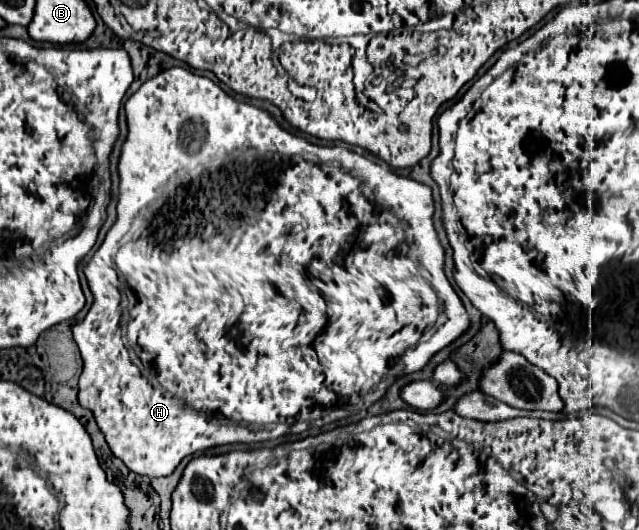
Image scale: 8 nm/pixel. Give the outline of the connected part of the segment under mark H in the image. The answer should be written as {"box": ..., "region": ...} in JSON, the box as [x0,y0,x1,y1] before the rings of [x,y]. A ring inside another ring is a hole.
{"box":[72,67,470,477],"region":[[[172,67],[158,73],[154,79],[148,79],[134,95],[128,97],[124,109],[128,135],[122,143],[122,153],[118,161],[118,217],[116,223],[108,229],[102,247],[94,253],[88,267],[84,269],[88,287],[94,295],[94,303],[86,317],[72,327],[72,337],[76,337],[74,341],[84,361],[84,369],[78,379],[78,403],[94,413],[94,419],[104,433],[108,447],[130,471],[146,477],[168,477],[174,473],[184,457],[208,451],[224,443],[276,440],[290,432],[298,435],[306,431],[306,423],[312,421],[320,428],[325,423],[338,421],[338,417],[350,417],[360,407],[368,407],[380,401],[388,387],[396,381],[396,377],[424,369],[438,351],[454,343],[470,329],[470,315],[444,273],[446,251],[440,245],[434,227],[434,201],[432,189],[428,185],[408,177],[400,177],[392,173],[386,165],[380,165],[360,153],[352,153],[346,147],[322,149],[318,145],[310,145],[302,137],[282,129],[272,113],[250,103],[236,101],[208,77],[196,75],[184,67]],[[118,281],[124,283],[124,291],[130,293],[128,315],[132,319],[126,323],[128,343],[138,353],[142,363],[154,367],[158,385],[164,391],[154,391],[150,381],[142,377],[142,371],[132,365],[130,355],[126,355],[126,345],[122,347],[122,311],[121,300],[118,299]],[[142,337],[146,339],[146,345],[140,345]],[[212,415],[220,417],[220,421],[216,419],[210,425]],[[288,419],[294,419],[295,422],[289,425]]]}

